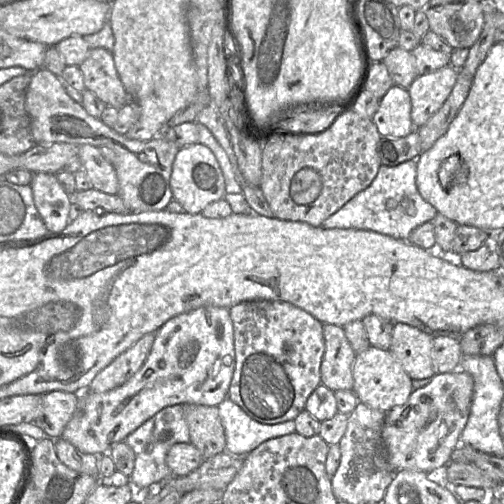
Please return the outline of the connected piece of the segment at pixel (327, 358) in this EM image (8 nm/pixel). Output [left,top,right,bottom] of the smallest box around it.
[320,324,356,392]

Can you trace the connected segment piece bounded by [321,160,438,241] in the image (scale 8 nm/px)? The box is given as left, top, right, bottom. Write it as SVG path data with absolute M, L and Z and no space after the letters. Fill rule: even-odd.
M416 160L405 161L394 167L381 165L372 183L328 217L321 227L369 230L407 241L415 228L431 221L438 213L420 195L416 185L416 175Z

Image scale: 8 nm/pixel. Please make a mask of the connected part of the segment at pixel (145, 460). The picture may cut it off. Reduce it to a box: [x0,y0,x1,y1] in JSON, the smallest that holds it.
[125,405,190,491]

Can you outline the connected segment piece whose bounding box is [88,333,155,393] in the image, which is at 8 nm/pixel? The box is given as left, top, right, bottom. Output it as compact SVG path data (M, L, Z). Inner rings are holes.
M155 333L144 335L101 370L92 380L88 390L104 393L123 385L140 370L151 351L154 340Z

